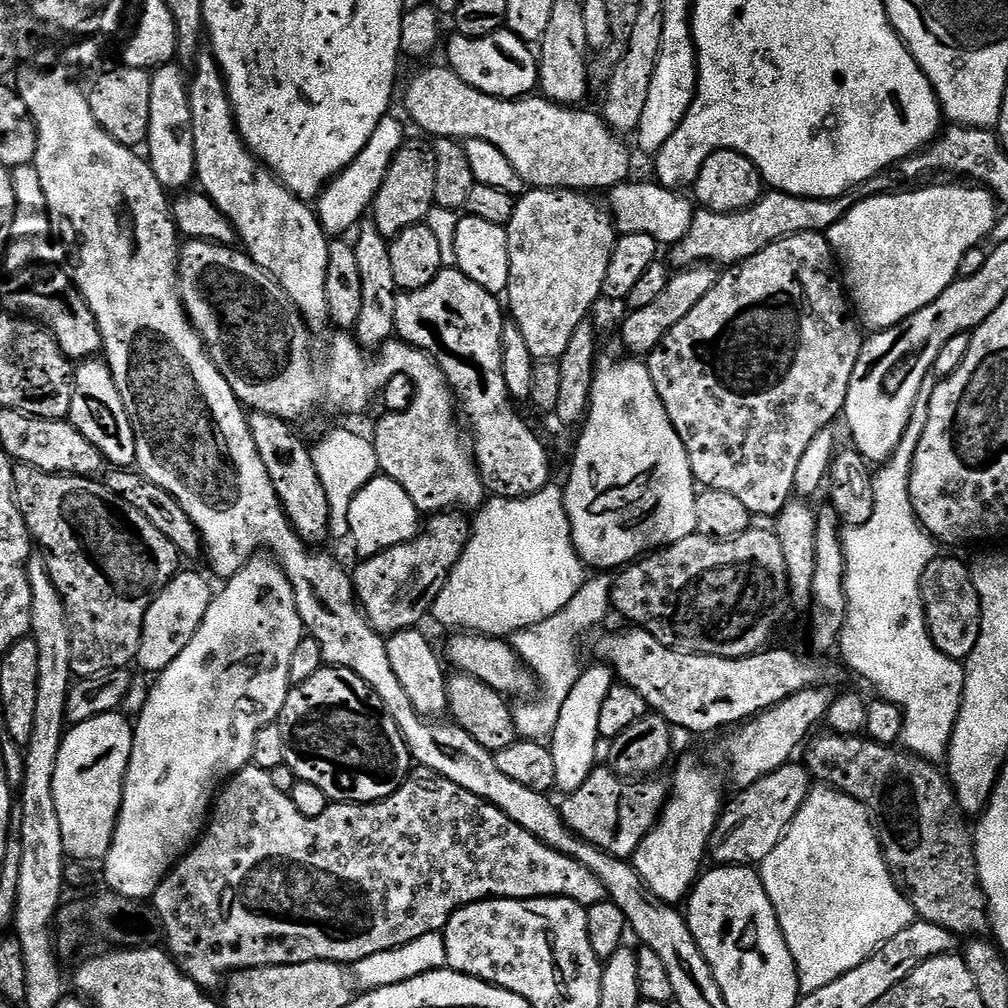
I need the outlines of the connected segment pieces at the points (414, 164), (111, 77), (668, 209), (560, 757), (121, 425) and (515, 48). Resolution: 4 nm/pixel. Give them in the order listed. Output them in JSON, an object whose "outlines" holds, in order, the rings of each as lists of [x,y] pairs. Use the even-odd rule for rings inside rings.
{"outlines":[[[[405,139],[394,162],[390,162],[390,170],[386,170],[386,178],[378,190],[376,201],[372,203],[371,223],[375,224],[384,237],[397,236],[410,226],[425,223],[436,203],[434,198],[436,159],[432,153],[432,144],[427,139],[424,140]]],[[[117,66],[104,72],[96,80],[86,95],[90,102],[90,110],[94,118],[98,118],[98,126],[114,138],[122,146],[133,150],[139,149],[147,141],[150,130],[150,82],[152,72],[146,68],[125,68]]],[[[625,182],[611,189],[612,208],[610,215],[612,223],[615,224],[617,233],[620,234],[650,234],[657,245],[671,246],[690,230],[694,204],[691,199],[687,200],[687,195],[677,194],[671,188],[664,188],[661,184],[649,182],[649,184],[632,184]]],[[[596,662],[593,668],[585,667],[581,671],[578,682],[574,682],[574,690],[562,702],[562,714],[558,714],[558,726],[554,726],[550,737],[550,747],[554,758],[554,774],[556,788],[561,793],[577,792],[590,778],[593,768],[597,767],[596,743],[601,743],[602,737],[598,730],[598,718],[602,714],[602,701],[610,694],[614,683],[614,673],[607,664]]],[[[103,359],[85,360],[75,369],[67,419],[104,455],[109,465],[120,470],[135,465],[136,435],[126,414],[126,406],[122,406],[122,394],[118,394],[112,372]]],[[[501,30],[489,36],[462,36],[452,34],[448,40],[447,67],[470,86],[503,100],[519,100],[535,93],[540,69],[538,56],[522,38],[513,32]]]]}

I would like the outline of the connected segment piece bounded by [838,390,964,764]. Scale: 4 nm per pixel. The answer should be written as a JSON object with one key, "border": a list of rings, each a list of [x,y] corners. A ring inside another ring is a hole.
{"border":[[[925,390],[918,394],[918,398],[914,402],[914,410],[910,422],[906,426],[906,430],[902,434],[902,442],[898,442],[898,446],[894,450],[894,454],[889,460],[884,461],[875,469],[872,481],[874,482],[874,514],[870,514],[870,522],[866,522],[866,526],[854,526],[853,528],[844,528],[842,539],[844,542],[844,593],[848,599],[848,611],[844,622],[844,628],[840,632],[838,641],[838,653],[853,668],[854,671],[860,672],[860,676],[864,680],[869,680],[874,687],[877,688],[879,695],[885,700],[894,702],[900,708],[904,715],[904,725],[900,739],[905,751],[914,753],[916,756],[922,757],[924,760],[931,760],[932,763],[941,763],[948,752],[948,743],[952,737],[952,731],[956,725],[956,719],[960,713],[960,703],[964,697],[964,664],[959,660],[952,660],[946,654],[942,654],[942,650],[938,650],[938,646],[934,646],[934,642],[928,633],[928,623],[924,617],[924,603],[922,602],[922,590],[920,589],[920,579],[926,570],[926,566],[930,566],[930,562],[936,559],[938,555],[937,541],[933,540],[931,534],[920,525],[920,521],[916,518],[916,511],[912,506],[912,499],[909,492],[909,478],[912,463],[914,462],[914,454],[918,448],[918,442],[922,438],[922,430],[926,430],[926,418],[930,418],[930,398],[931,391]]]}

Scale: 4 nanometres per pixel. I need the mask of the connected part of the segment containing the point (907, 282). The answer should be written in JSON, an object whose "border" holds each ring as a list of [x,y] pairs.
{"border":[[[960,182],[921,186],[915,190],[898,192],[890,196],[871,196],[868,200],[860,200],[858,206],[854,206],[854,210],[850,210],[850,214],[846,214],[841,220],[834,222],[834,226],[830,226],[826,233],[828,244],[832,247],[832,255],[838,258],[839,267],[842,269],[842,280],[846,285],[846,295],[859,323],[868,330],[893,328],[895,324],[904,323],[915,312],[922,310],[927,304],[940,297],[949,288],[953,280],[960,276],[962,258],[966,255],[966,250],[981,247],[985,243],[983,240],[991,234],[992,227],[996,224],[996,208],[998,209],[998,201],[987,188],[965,186]]]}

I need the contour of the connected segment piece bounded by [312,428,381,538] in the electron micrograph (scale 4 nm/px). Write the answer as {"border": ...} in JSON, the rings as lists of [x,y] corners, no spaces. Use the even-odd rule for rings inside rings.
{"border":[[[340,428],[314,444],[312,457],[318,478],[322,478],[322,490],[326,490],[326,502],[330,502],[328,531],[333,537],[347,537],[350,502],[354,502],[357,494],[381,471],[373,441],[367,435],[359,436],[356,432]]]}

